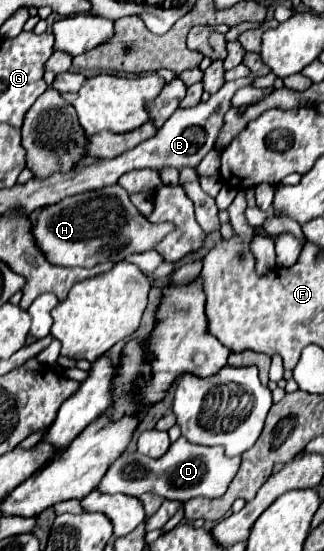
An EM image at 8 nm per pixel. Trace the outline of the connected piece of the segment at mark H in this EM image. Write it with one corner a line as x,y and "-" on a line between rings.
114,184
100,190
76,194
60,200
54,206
42,208
32,222
32,238
44,258
56,266
92,268
102,262
122,262
126,256
144,252
156,246
172,230
168,224
150,224
130,202
128,192

